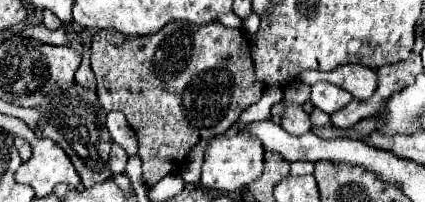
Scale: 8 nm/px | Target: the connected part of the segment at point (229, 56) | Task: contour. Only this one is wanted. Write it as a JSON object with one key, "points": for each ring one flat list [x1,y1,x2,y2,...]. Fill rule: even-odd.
{"points":[[174,20,174,22,168,22,160,32,156,34,150,34,150,36,124,36,120,34,118,30,100,30,94,34,92,38,92,70,96,74,96,82,98,82,98,100,102,104,104,110,118,110,126,116,128,124,134,128,136,136,138,136,138,144,140,144,140,150,138,150,138,158,142,160,142,172,144,172,144,182,146,186,152,186,156,184,160,178,168,176,168,174,174,174,180,170,180,166,186,162,186,156,188,152,202,140,202,138,212,138,212,136,220,136,224,134,232,124,238,122,240,114,254,102,258,102,262,98,262,92,264,92,264,86,260,82,256,82,254,78,254,64,250,60,250,40,248,36,244,34,244,30,236,30,236,28,228,28,228,26,222,26,220,22,212,22,212,24,192,24,192,22,182,22,182,20]]}

